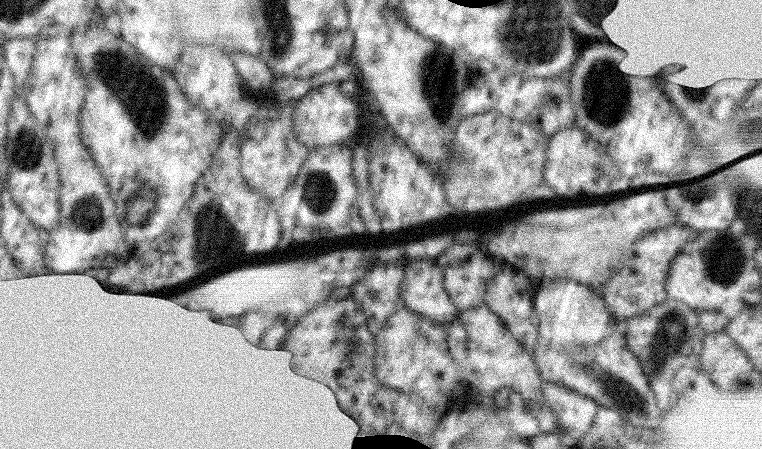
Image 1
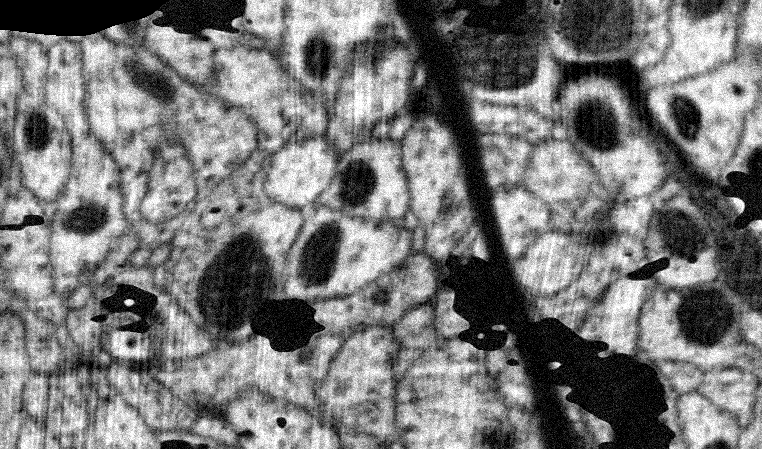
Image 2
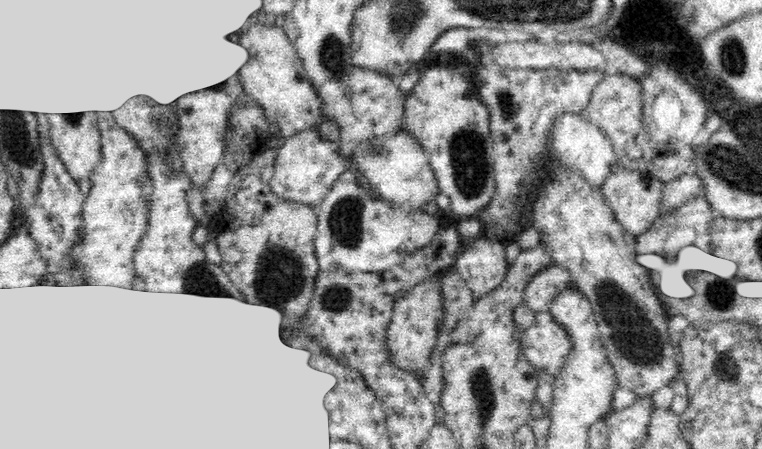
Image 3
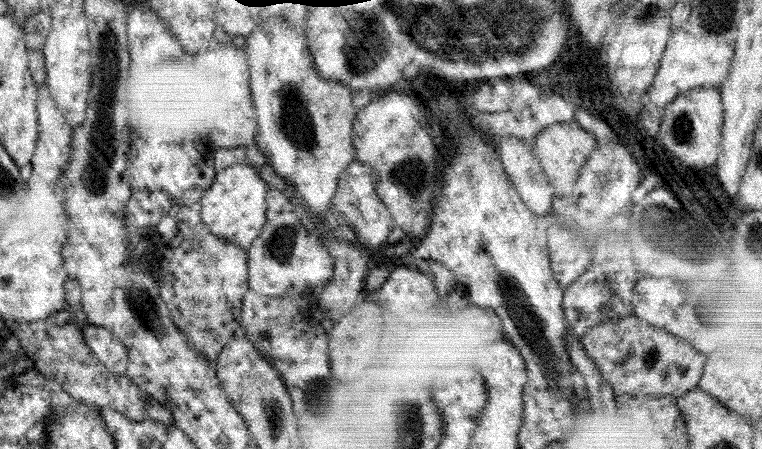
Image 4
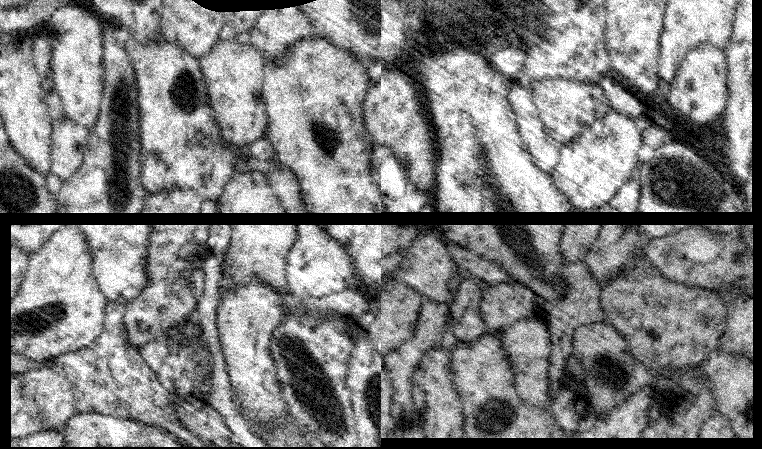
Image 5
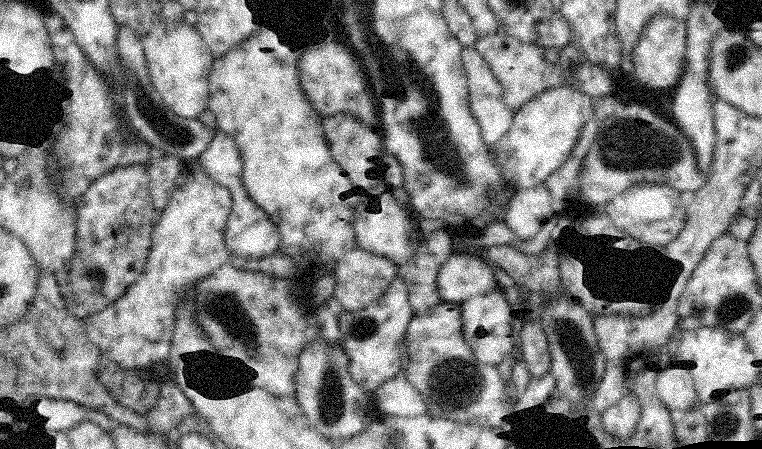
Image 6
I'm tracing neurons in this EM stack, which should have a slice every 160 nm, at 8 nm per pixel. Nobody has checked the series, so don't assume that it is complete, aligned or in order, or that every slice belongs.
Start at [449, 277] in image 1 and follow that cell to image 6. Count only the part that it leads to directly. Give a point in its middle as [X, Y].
[464, 276]

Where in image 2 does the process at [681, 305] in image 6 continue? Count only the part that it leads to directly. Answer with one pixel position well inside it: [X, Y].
[739, 399]

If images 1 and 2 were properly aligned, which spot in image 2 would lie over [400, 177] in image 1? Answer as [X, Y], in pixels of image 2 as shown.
[436, 171]

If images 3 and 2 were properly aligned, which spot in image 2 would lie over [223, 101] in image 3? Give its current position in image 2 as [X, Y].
[203, 116]

